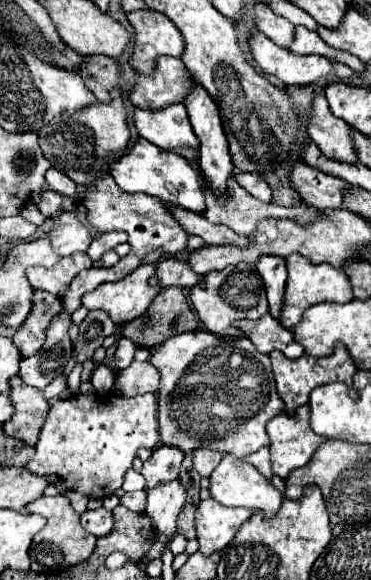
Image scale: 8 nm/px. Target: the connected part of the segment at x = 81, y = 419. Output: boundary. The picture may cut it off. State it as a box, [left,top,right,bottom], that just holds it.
[26,392,160,498]

